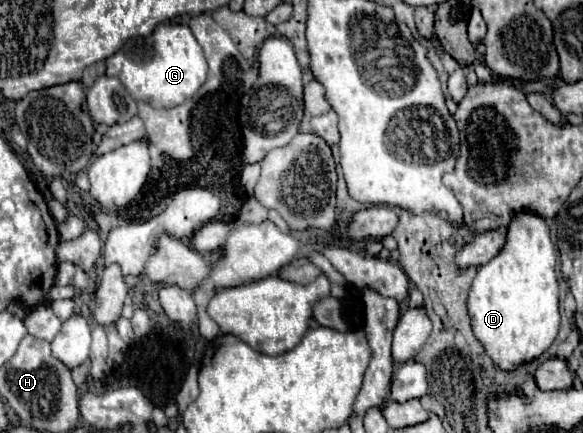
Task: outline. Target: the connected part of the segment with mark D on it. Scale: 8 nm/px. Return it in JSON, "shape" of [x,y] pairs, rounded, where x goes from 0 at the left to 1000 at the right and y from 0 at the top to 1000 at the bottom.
{"shape":[[[894,492],[883,497],[873,515],[870,533],[870,561],[859,575],[852,594],[846,594],[835,612],[825,612],[818,626],[818,640],[808,654],[804,686],[801,686],[801,723],[808,732],[808,755],[815,778],[825,788],[828,806],[835,806],[835,820],[856,852],[887,852],[901,838],[918,834],[928,815],[935,815],[945,792],[952,788],[959,769],[959,663],[955,663],[955,635],[952,635],[955,589],[952,570],[942,547],[942,520],[935,506],[914,492]]]}

